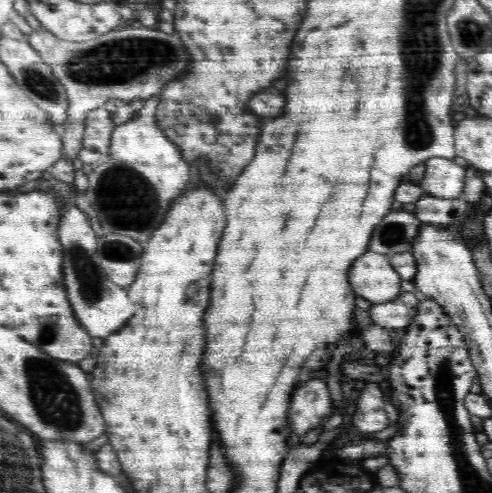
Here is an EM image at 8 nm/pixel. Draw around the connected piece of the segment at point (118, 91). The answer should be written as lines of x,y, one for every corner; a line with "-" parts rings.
127,24
87,41
70,41
53,35
41,26
27,36
28,43
49,65
68,93
68,116
64,124
58,127
64,162
74,161
84,148
82,140
89,111
101,108
109,99
128,103
135,99
146,101
151,97
157,98
161,84
185,68
185,48
181,48
181,40
157,28
159,26
149,30
144,25
134,28

